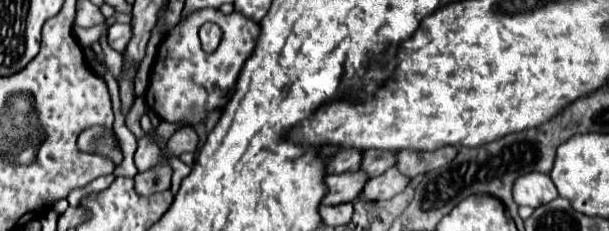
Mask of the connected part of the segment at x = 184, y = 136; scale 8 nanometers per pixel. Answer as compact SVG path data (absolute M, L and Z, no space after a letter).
M182 127L168 139L168 149L176 157L184 151L196 151L196 147L198 147L198 135L192 127Z

